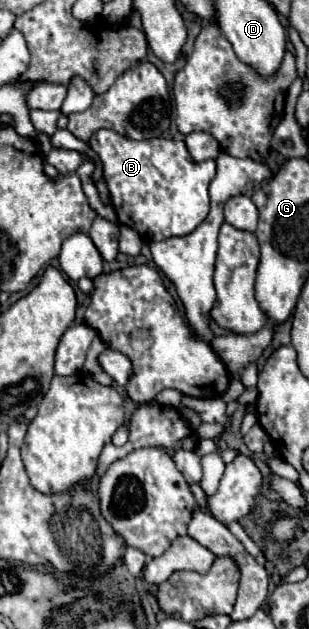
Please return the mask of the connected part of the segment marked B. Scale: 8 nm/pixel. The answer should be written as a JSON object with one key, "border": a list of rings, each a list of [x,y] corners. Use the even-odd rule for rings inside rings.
{"border":[[[99,130],[89,146],[103,162],[103,176],[117,220],[141,234],[147,242],[191,234],[209,214],[207,186],[215,176],[215,160],[195,162],[183,140],[131,140],[115,130]]]}

